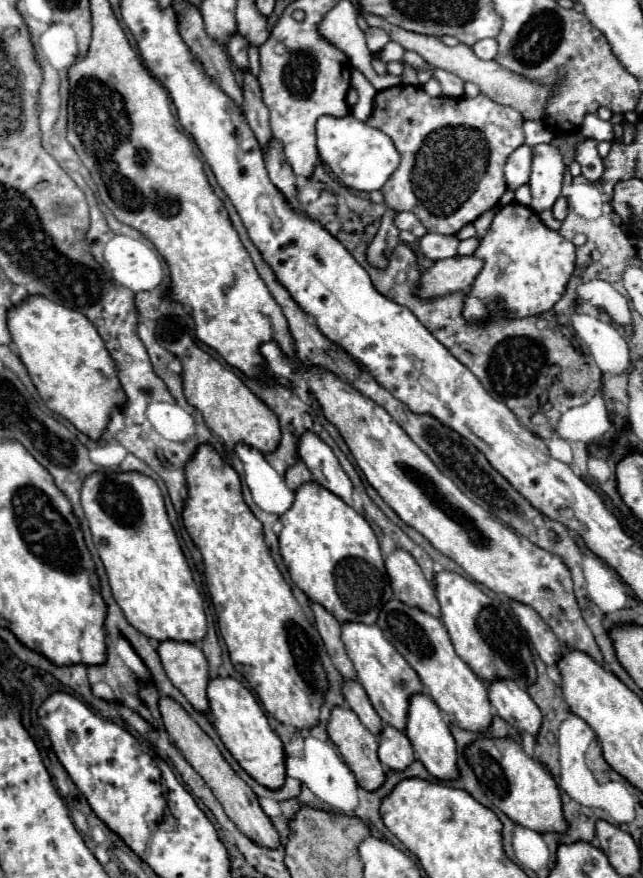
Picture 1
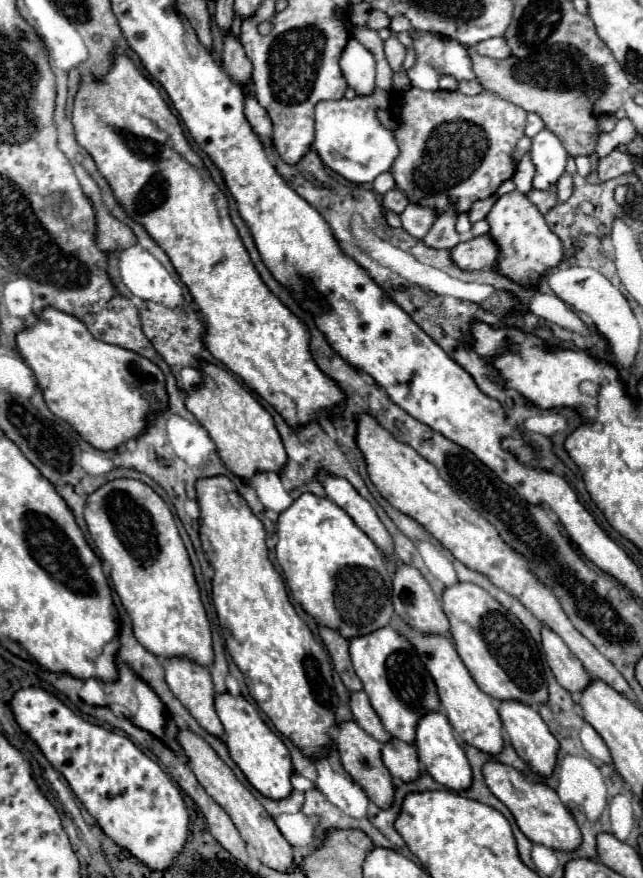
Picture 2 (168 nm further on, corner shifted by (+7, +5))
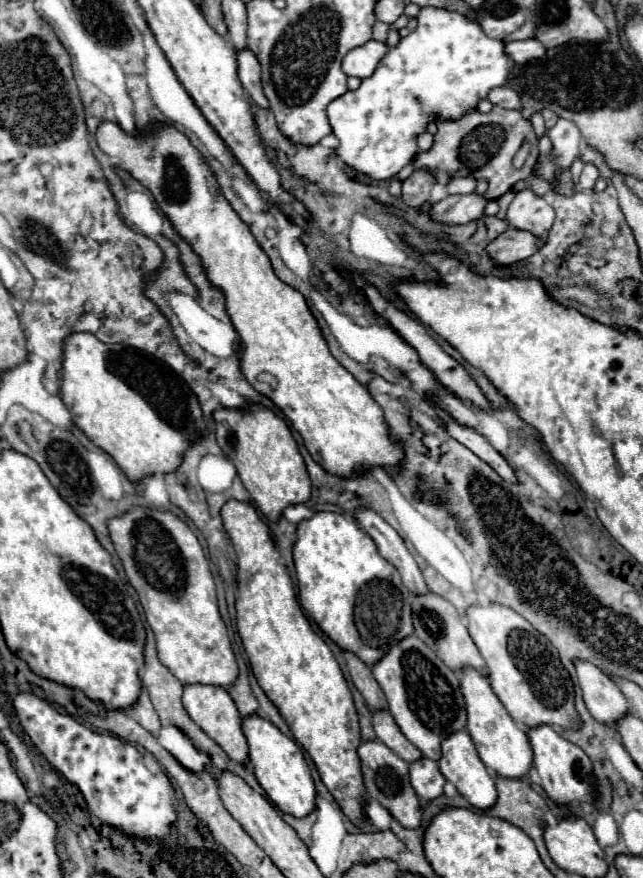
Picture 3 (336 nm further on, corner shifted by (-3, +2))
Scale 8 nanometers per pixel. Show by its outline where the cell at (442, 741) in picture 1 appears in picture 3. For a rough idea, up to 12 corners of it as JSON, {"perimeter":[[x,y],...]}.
{"perimeter":[[467,731],[441,741],[439,769],[477,809],[495,783]]}

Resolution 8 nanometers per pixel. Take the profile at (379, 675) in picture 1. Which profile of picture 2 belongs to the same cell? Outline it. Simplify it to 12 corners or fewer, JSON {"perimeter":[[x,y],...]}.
{"perimeter":[[393,626],[353,638],[369,702],[393,738],[441,710],[435,682]]}

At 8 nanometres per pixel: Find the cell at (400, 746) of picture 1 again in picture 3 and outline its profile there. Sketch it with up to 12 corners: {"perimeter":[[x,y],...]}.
{"perimeter":[[437,761],[409,763],[413,789],[425,801],[443,793]]}

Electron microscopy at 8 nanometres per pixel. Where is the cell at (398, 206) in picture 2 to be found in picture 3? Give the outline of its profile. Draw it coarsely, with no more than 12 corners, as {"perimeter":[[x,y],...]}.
{"perimeter":[[427,171],[403,181],[403,203],[419,209],[447,196]]}

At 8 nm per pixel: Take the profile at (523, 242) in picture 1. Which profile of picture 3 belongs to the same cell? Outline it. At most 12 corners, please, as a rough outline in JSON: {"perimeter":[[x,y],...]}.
{"perimeter":[[531,189],[517,193],[507,223],[541,239],[555,211]]}

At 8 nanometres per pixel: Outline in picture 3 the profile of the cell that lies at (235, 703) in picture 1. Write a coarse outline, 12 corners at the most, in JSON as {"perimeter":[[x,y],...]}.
{"perimeter":[[259,715],[241,721],[253,773],[293,817],[315,807],[301,747]]}

